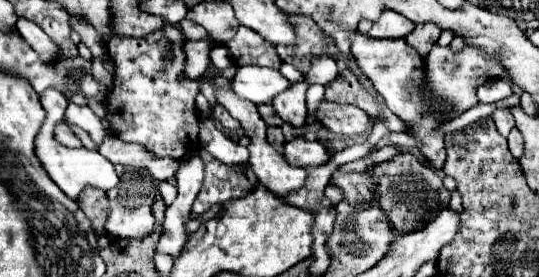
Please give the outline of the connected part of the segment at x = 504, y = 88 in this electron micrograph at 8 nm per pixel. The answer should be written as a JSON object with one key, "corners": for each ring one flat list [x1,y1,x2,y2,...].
{"corners":[[492,78,486,80,480,88,478,88,478,100,480,102,498,102,504,100,512,94,512,82,506,78]]}

